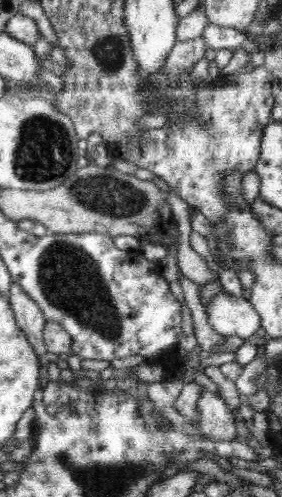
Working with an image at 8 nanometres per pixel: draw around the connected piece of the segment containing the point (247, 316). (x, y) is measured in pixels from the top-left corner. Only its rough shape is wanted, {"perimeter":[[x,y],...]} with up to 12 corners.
{"perimeter":[[224,290],[208,302],[212,328],[247,340],[262,326],[250,299]]}

